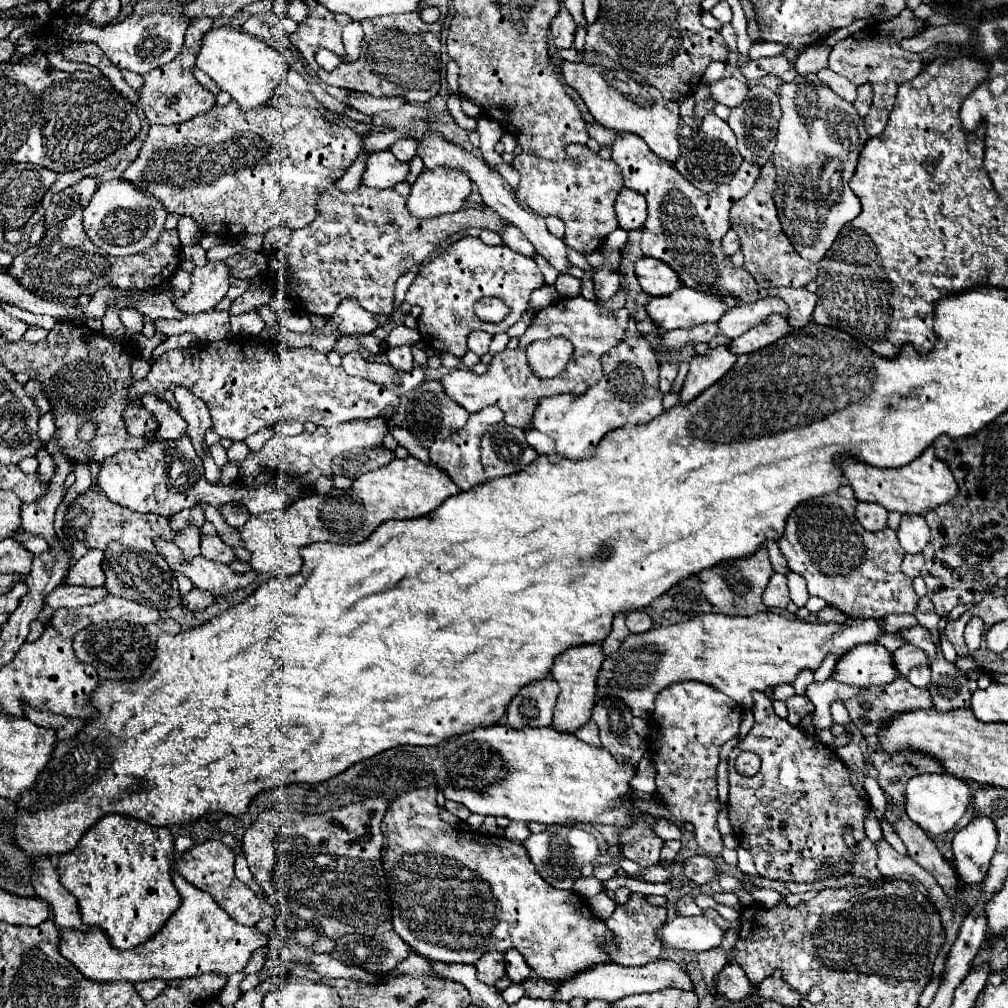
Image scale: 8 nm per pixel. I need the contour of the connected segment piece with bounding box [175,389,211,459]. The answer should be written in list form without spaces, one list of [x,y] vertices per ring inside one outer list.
[[[177,389],[175,399],[179,405],[179,415],[187,421],[187,435],[193,441],[197,457],[203,459],[207,455],[205,443],[203,443],[205,431],[211,427],[209,411],[205,409],[203,401],[197,401],[197,397],[193,397],[193,393],[189,393],[189,389]]]

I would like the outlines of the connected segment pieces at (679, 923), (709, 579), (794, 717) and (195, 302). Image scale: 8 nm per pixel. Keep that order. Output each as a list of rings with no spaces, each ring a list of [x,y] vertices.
[[[677,917],[659,929],[661,943],[679,951],[709,951],[721,945],[725,931],[709,917]]]
[[[759,547],[751,557],[743,557],[743,559],[727,559],[725,563],[719,563],[711,569],[703,569],[697,577],[699,577],[699,585],[701,591],[705,593],[707,601],[713,605],[713,609],[717,613],[725,613],[725,615],[755,615],[759,611],[765,611],[765,605],[761,603],[761,595],[767,587],[769,577],[773,575],[773,567],[769,561],[769,553],[765,547]]]
[[[793,695],[793,697],[789,697],[789,699],[785,701],[785,705],[787,705],[787,711],[789,711],[787,721],[789,721],[791,725],[799,725],[801,719],[803,719],[805,715],[811,715],[813,709],[815,709],[813,703],[811,703],[807,697],[803,697],[803,695]]]
[[[223,261],[207,263],[205,267],[195,267],[195,271],[191,273],[189,293],[177,297],[173,305],[185,315],[211,311],[227,295],[229,281],[229,267]]]

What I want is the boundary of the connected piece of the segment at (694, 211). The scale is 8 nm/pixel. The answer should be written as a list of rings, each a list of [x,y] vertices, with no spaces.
[[[617,133],[611,159],[621,169],[623,187],[639,191],[647,199],[647,221],[643,225],[641,239],[643,255],[667,263],[677,273],[683,287],[733,297],[735,305],[755,303],[757,299],[765,297],[779,297],[789,307],[787,319],[791,329],[801,329],[811,321],[811,313],[817,301],[815,293],[807,291],[805,287],[761,289],[753,281],[753,275],[743,267],[735,267],[731,263],[731,257],[721,247],[723,235],[731,229],[729,223],[731,205],[751,191],[761,173],[755,165],[741,163],[741,169],[733,175],[731,183],[721,185],[721,189],[717,187],[711,193],[701,193],[697,187],[689,185],[689,181],[685,181],[671,163],[651,153],[645,141],[641,141],[641,137],[633,137],[633,133]]]

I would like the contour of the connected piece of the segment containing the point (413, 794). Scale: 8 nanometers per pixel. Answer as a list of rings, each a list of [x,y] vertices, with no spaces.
[[[425,787],[425,789],[413,789],[409,793],[403,793],[401,797],[393,799],[385,817],[383,817],[383,835],[385,835],[385,845],[383,845],[383,869],[385,869],[385,879],[387,879],[387,889],[389,889],[389,895],[391,895],[391,909],[393,909],[393,929],[397,931],[397,935],[403,939],[403,941],[409,941],[409,945],[413,945],[413,949],[417,949],[423,957],[427,959],[435,959],[435,961],[445,961],[445,963],[477,963],[479,957],[487,951],[509,951],[509,949],[517,949],[527,965],[543,979],[547,981],[553,981],[553,983],[559,983],[559,981],[569,981],[569,977],[575,977],[599,963],[611,963],[609,959],[609,953],[605,951],[605,941],[613,941],[613,931],[607,929],[605,921],[597,919],[589,905],[583,901],[581,895],[573,893],[573,891],[561,891],[561,889],[555,889],[551,885],[547,885],[541,875],[537,873],[535,865],[531,863],[525,847],[521,843],[515,843],[515,841],[509,841],[505,837],[491,837],[491,835],[481,835],[481,833],[475,833],[475,831],[457,831],[455,827],[447,825],[445,821],[441,821],[439,813],[437,813],[437,803],[435,803],[435,797],[437,797],[437,789],[433,787]]]

